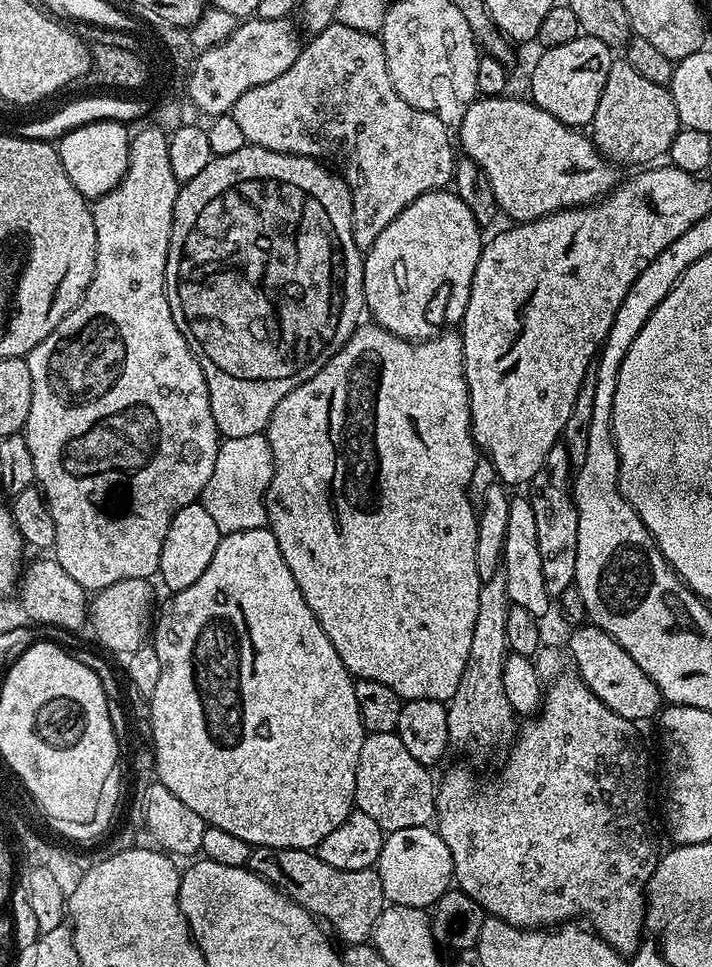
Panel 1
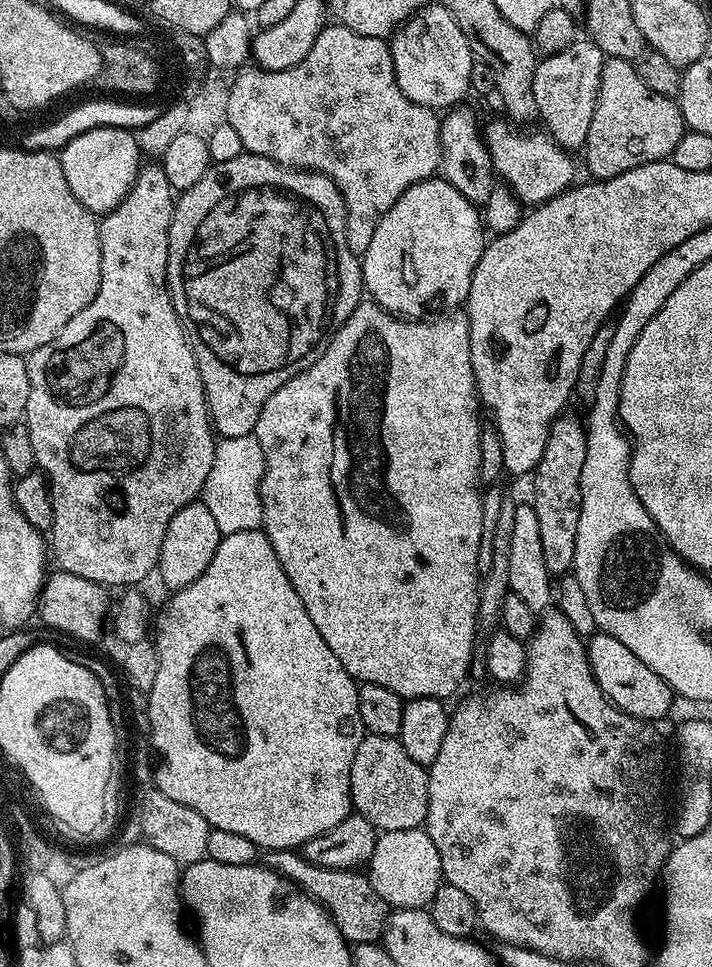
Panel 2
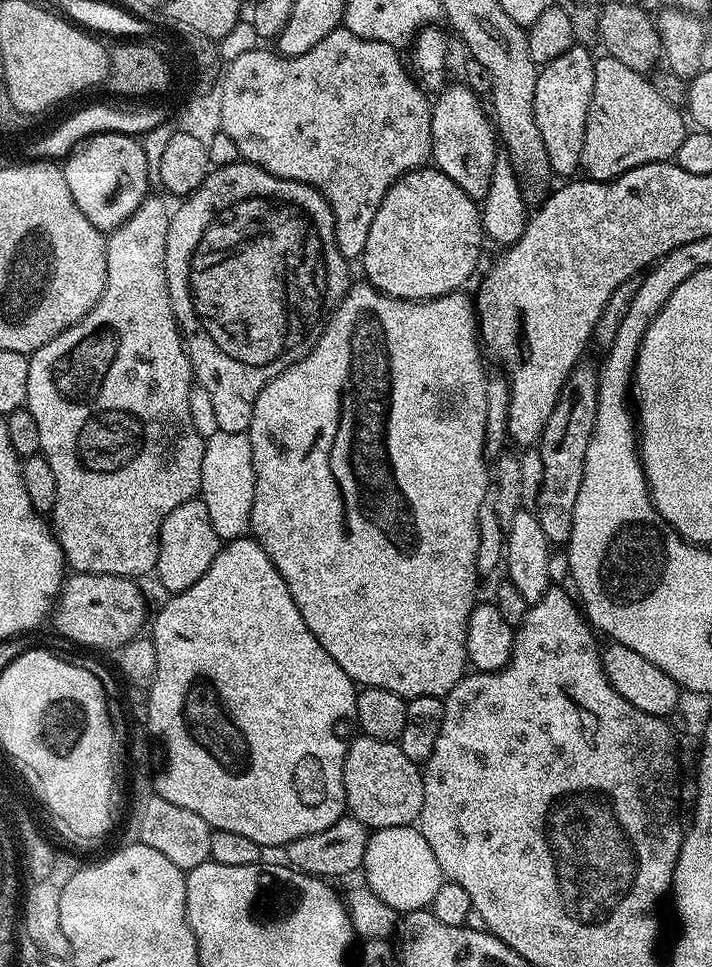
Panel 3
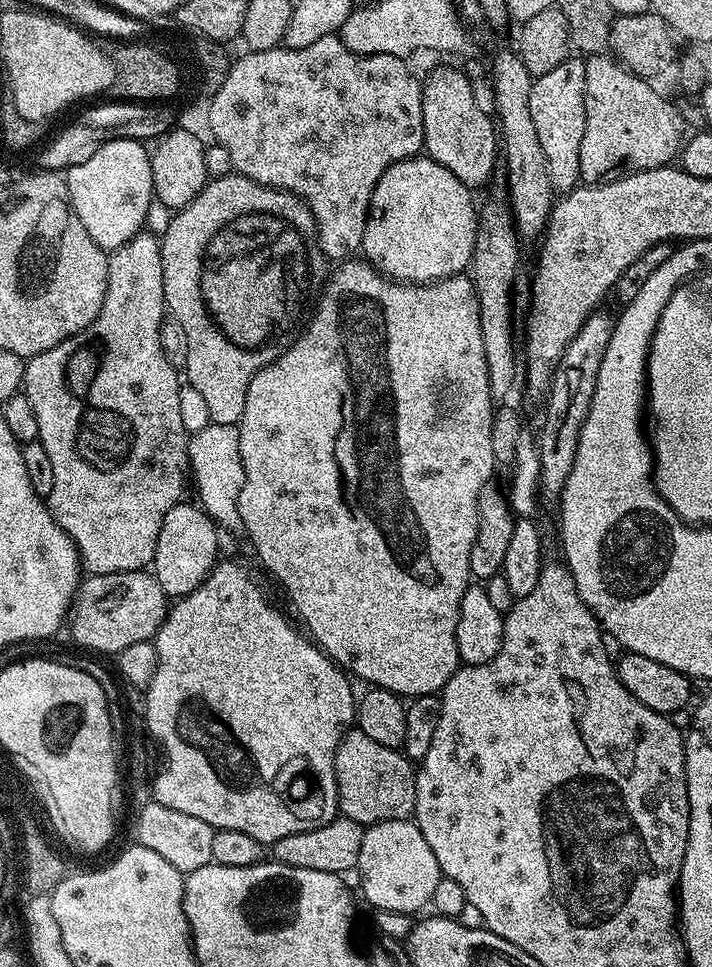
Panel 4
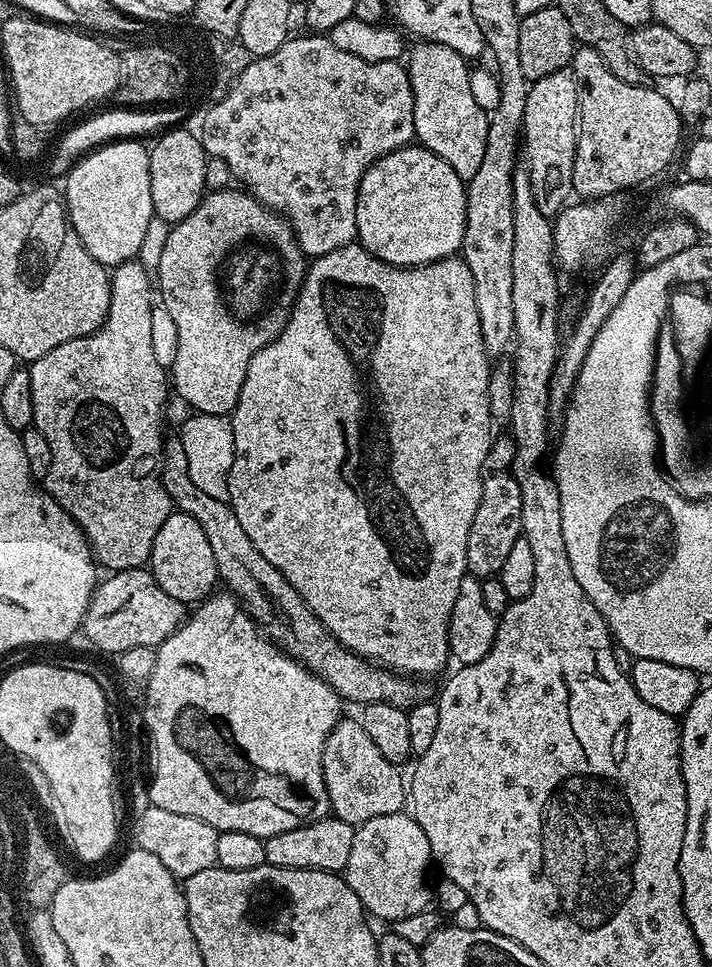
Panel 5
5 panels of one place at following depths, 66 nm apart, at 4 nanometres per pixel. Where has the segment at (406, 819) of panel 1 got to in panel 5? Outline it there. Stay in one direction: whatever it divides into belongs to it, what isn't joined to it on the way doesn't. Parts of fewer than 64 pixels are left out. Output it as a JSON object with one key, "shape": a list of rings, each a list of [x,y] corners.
{"shape":[[[342,718],[330,730],[326,738],[326,746],[322,750],[322,778],[326,782],[328,807],[331,815],[337,816],[342,822],[353,826],[366,823],[370,818],[378,818],[382,814],[394,814],[405,811],[406,808],[406,776],[400,773],[401,769],[382,758],[378,746],[370,742],[370,734],[362,730],[359,719]]]}

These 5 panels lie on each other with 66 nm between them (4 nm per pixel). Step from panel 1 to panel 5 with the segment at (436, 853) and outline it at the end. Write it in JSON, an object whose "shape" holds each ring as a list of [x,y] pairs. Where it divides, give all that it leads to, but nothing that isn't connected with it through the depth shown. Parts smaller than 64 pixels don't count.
{"shape":[[[407,811],[394,814],[382,814],[378,818],[370,818],[359,825],[354,834],[354,846],[350,849],[350,862],[346,869],[349,886],[358,894],[364,904],[365,913],[377,916],[380,920],[395,922],[402,918],[410,918],[410,914],[425,911],[430,904],[430,880],[428,884],[428,867],[433,867],[430,842],[426,842],[426,834],[422,834],[422,826]]]}

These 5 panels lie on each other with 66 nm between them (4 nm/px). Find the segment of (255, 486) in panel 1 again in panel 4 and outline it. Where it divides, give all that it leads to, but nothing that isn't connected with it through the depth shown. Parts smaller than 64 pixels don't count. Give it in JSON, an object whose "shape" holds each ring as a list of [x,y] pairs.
{"shape":[[[205,423],[205,428],[194,431],[188,437],[188,460],[190,476],[196,479],[196,492],[199,503],[205,512],[216,521],[221,529],[239,533],[242,518],[238,514],[238,494],[242,494],[244,471],[238,450],[239,427],[235,424]]]}

